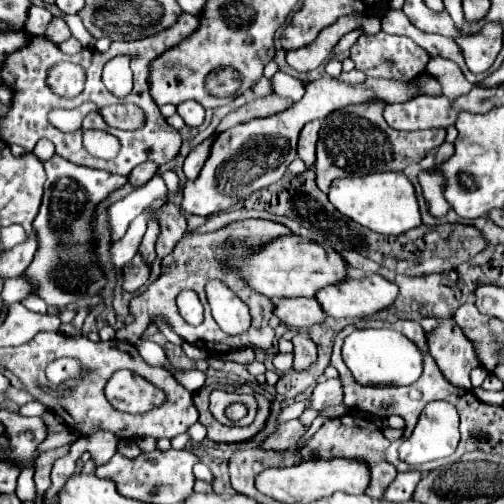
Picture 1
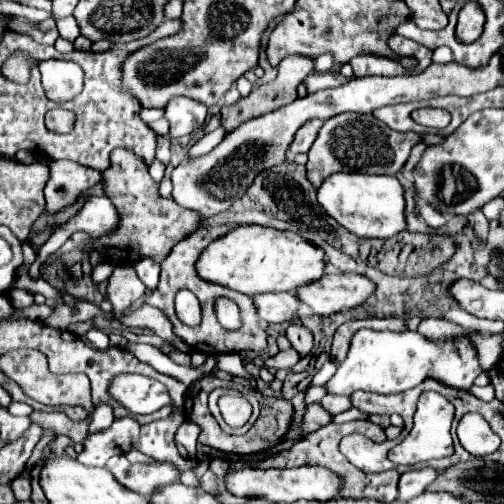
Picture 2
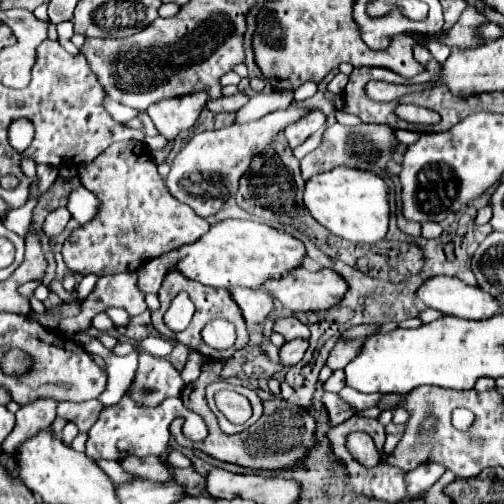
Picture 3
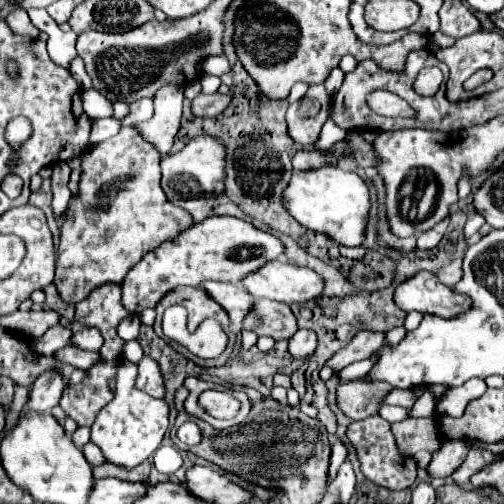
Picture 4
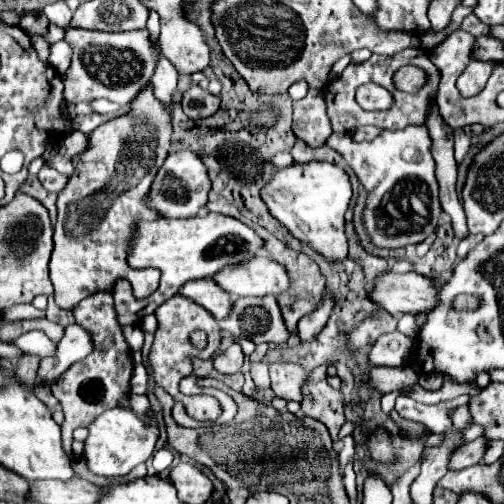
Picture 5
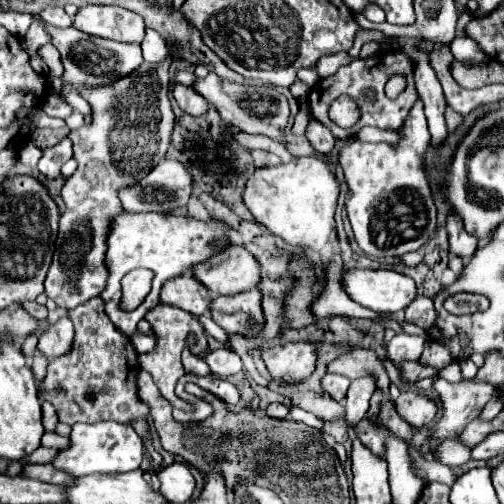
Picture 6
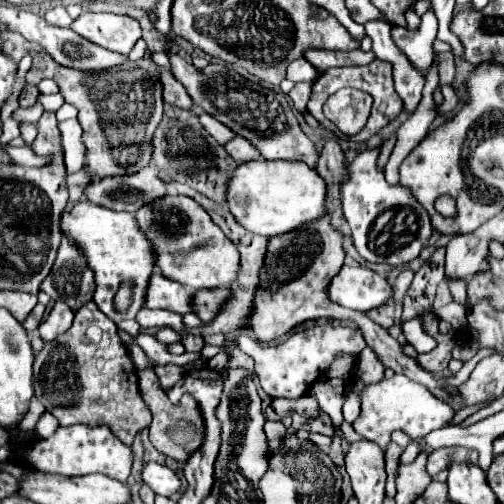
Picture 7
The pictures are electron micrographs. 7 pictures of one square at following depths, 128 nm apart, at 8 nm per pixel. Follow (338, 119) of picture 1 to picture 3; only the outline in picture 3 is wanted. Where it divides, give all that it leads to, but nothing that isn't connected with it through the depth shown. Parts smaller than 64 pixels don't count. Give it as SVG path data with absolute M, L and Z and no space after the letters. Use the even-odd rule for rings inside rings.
M336 124L336 132L328 130L324 134L324 142L320 144L318 150L310 152L308 156L304 156L300 160L300 168L302 168L302 176L304 180L308 180L314 174L332 170L336 166L348 166L348 168L360 168L360 170L374 170L378 174L382 174L382 170L386 168L386 162L390 160L390 146L396 144L394 138L394 130L388 128L386 124L358 124L358 126L342 126Z

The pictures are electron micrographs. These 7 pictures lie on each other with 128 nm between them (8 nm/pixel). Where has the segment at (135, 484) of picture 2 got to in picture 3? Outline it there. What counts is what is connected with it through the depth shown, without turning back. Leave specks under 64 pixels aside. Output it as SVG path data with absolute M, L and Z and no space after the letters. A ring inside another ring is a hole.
M98 460L98 466L108 474L108 478L114 482L114 484L120 484L120 482L126 482L126 480L134 480L134 476L126 474L120 466L120 462L112 462L112 460Z

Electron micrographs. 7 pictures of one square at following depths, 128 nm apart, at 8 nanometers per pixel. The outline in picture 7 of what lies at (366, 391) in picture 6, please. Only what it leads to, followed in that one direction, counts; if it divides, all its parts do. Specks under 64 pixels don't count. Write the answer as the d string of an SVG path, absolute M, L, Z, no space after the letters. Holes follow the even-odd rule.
M364 348L360 352L356 384L364 386L370 382L378 382L382 376L384 376L384 366L380 364L380 358L376 356L376 352L372 352L372 348ZM350 394L344 402L344 420L346 422L354 422L360 414L360 398L358 394Z

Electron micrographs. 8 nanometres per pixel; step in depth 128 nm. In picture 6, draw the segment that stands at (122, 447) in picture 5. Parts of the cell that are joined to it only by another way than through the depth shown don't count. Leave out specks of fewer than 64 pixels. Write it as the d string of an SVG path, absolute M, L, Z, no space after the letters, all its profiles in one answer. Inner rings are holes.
M98 422L98 424L74 424L70 432L70 448L60 450L52 466L70 476L88 476L88 474L104 474L104 472L132 472L142 464L142 440L134 432L130 424L118 422Z

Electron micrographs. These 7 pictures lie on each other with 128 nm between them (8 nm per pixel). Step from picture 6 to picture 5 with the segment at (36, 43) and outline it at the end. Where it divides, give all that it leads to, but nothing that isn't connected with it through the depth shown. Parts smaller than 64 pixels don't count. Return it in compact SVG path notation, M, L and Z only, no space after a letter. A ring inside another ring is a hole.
M48 24L46 34L44 34L44 40L52 46L54 42L58 42L58 40L62 40L62 38L64 38L64 30L62 30L60 26L56 26L56 24Z

